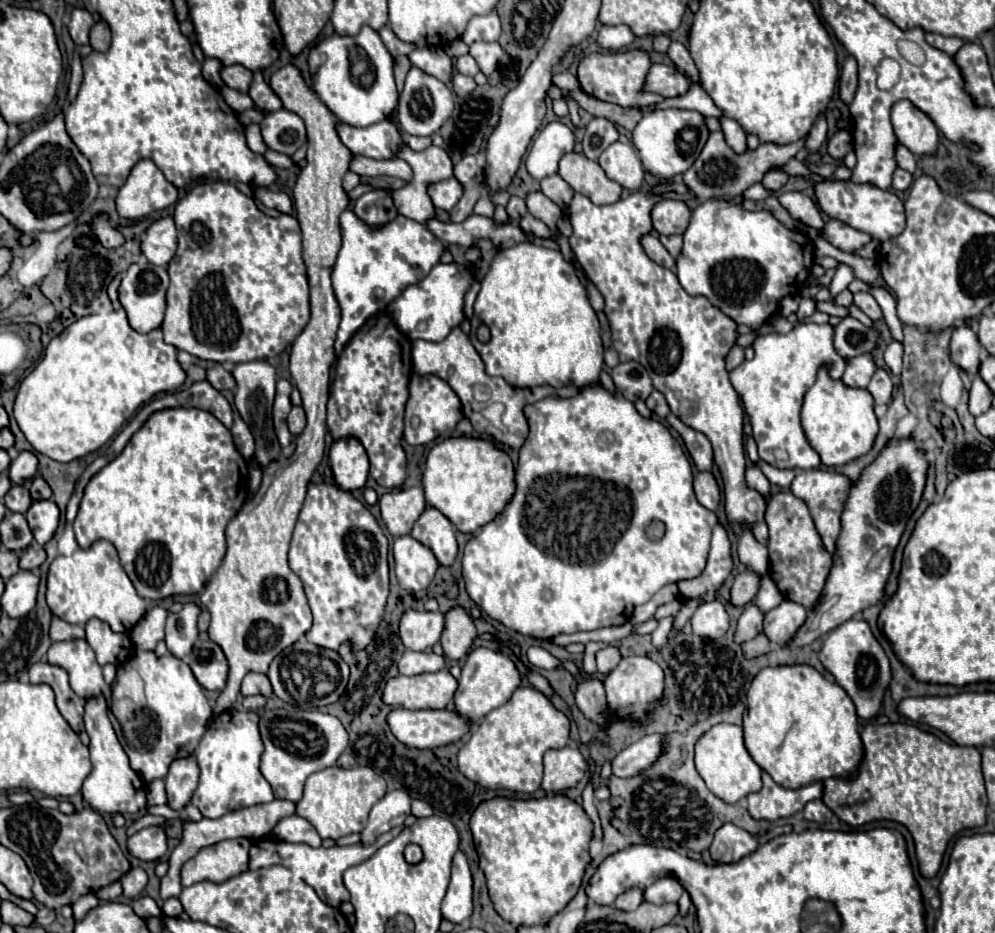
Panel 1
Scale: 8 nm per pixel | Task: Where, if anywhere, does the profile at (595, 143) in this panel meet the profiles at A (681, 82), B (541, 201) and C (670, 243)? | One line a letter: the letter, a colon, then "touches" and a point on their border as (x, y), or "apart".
A: apart
B: apart
C: apart

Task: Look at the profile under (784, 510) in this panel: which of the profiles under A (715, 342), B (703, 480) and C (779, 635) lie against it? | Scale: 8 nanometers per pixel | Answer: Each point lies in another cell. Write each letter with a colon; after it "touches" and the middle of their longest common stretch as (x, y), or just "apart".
A: touches (765, 509)
B: apart
C: touches (796, 603)

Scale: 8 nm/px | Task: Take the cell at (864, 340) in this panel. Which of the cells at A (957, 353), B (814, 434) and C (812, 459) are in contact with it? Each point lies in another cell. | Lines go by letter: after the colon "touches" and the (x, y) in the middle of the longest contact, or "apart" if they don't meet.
A: apart
B: apart
C: touches (834, 346)

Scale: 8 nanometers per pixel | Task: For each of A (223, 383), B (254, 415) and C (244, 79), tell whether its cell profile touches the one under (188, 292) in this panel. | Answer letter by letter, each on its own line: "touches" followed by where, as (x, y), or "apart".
A: touches (220, 363)
B: touches (249, 360)
C: apart

